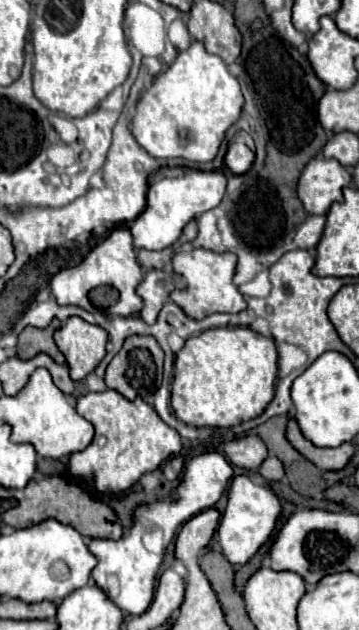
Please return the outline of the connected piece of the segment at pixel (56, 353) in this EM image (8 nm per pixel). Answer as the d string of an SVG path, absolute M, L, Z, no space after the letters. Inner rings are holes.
M55 319L49 327L45 329L37 329L37 327L25 327L25 331L19 335L19 343L17 343L17 357L19 359L31 359L37 353L47 353L55 363L63 365L65 357L63 353L57 349L55 341L53 341L53 333L61 327L61 323Z

